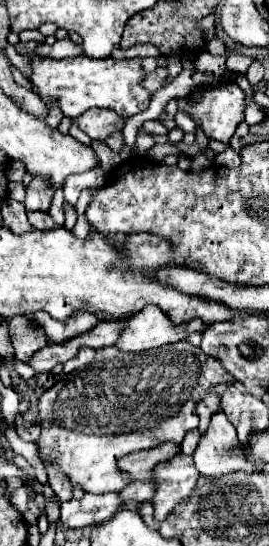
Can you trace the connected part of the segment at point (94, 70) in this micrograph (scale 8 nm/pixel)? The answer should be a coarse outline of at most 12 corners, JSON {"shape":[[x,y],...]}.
{"shape":[[32,55],[38,97],[74,119],[144,111],[140,59]]}

